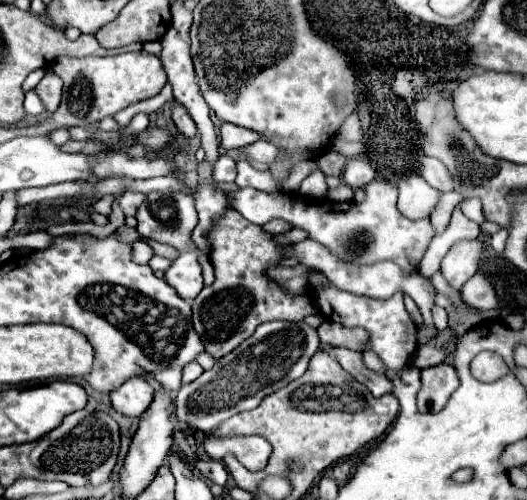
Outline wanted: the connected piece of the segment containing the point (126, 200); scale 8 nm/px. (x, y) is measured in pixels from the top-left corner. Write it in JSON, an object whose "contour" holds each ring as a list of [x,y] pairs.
{"contour":[[[125,192],[119,200],[125,216],[135,216],[137,208],[145,202],[145,198],[147,198],[147,194],[141,194],[141,192]]]}

